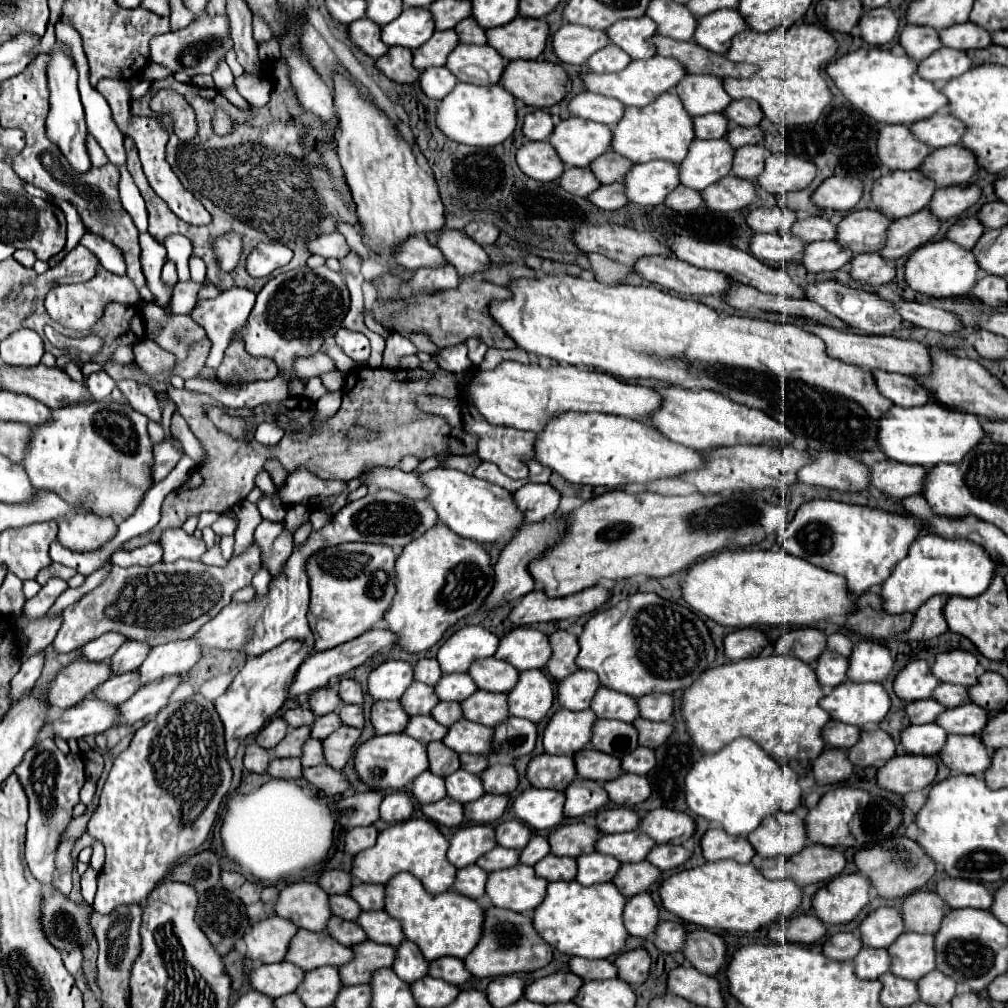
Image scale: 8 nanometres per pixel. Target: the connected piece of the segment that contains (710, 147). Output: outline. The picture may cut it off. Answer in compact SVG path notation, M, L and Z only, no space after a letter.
M707 139L707 141L693 141L689 155L679 165L681 169L681 183L703 191L705 187L713 185L715 181L723 179L731 173L735 149L729 141L723 139Z

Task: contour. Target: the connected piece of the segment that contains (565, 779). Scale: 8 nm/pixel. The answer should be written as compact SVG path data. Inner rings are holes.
M543 753L543 755L531 759L531 763L527 767L527 777L529 777L529 781L531 781L533 787L547 787L547 789L565 791L567 785L571 781L575 781L577 767L575 767L573 757ZM539 771L549 771L551 773L551 781L543 783L539 779Z

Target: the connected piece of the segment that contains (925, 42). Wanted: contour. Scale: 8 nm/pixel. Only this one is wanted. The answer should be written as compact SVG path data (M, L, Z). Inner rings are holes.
M907 25L899 37L899 43L905 49L905 53L917 61L927 59L931 53L943 47L939 33L931 27L921 25Z

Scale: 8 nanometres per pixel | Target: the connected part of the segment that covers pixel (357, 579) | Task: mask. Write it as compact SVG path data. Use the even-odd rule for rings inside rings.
M341 543L321 549L307 559L311 587L307 619L315 637L315 651L327 651L347 643L383 619L395 595L395 559L391 547L375 543Z

